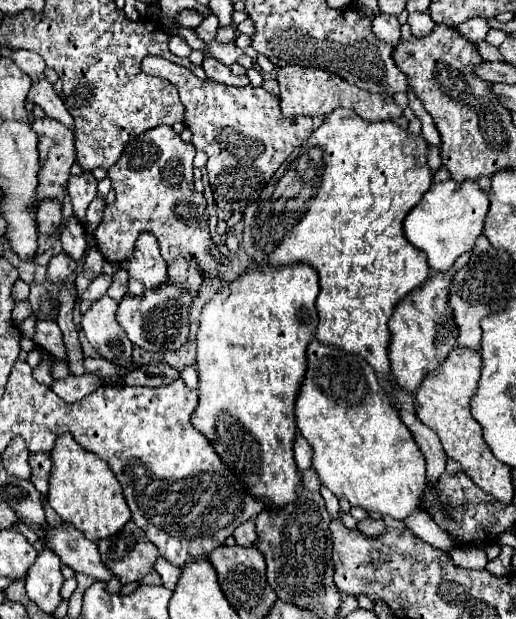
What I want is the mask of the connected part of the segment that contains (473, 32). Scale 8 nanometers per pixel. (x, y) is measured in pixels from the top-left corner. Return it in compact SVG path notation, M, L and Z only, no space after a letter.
M472 18L472 20L468 20L468 22L464 22L464 24L458 24L458 26L452 26L462 38L466 38L466 40L470 40L470 42L474 42L474 44L478 44L480 40L484 40L486 38L486 32L488 32L488 22L484 20L484 18Z

